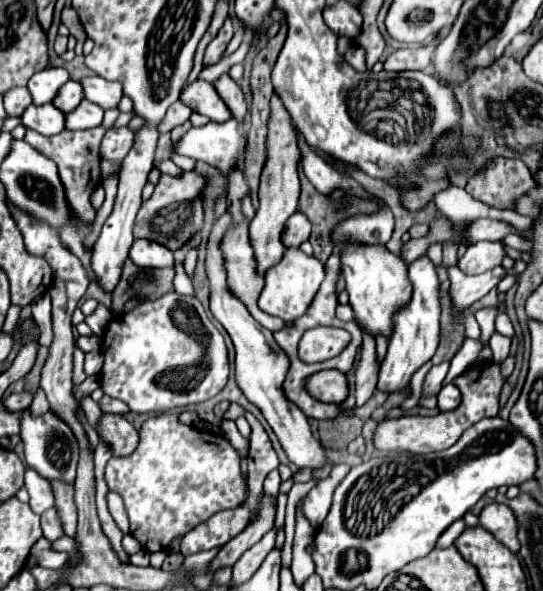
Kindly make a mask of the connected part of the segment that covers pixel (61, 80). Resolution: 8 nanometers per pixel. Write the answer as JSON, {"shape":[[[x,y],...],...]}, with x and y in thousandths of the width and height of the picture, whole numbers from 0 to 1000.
{"shape":[[[85,113],[70,124],[63,124],[52,137],[52,151],[59,157],[59,168],[66,178],[81,178],[81,174],[92,174],[107,151],[129,134],[125,120],[114,117],[114,113]]]}

